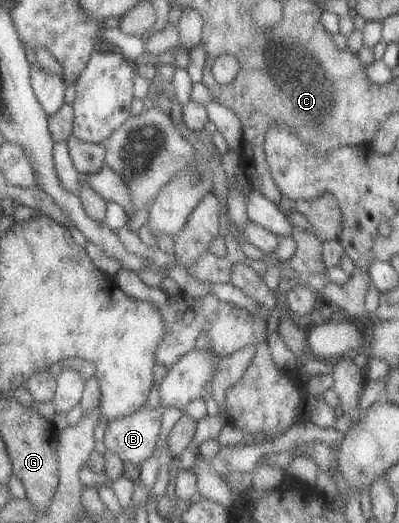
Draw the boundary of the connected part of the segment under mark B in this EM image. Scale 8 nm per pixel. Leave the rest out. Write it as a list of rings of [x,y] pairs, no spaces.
[[[140,406],[132,414],[110,420],[104,429],[105,450],[115,453],[123,463],[132,463],[136,469],[154,451],[161,410],[159,407]]]

